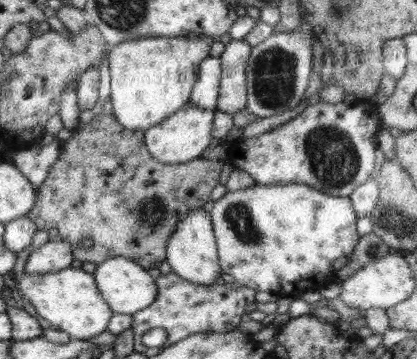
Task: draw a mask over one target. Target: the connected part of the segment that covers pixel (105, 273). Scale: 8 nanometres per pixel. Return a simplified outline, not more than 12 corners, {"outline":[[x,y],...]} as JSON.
{"outline":[[112,257],[93,272],[113,313],[133,314],[156,299],[155,279]]}

